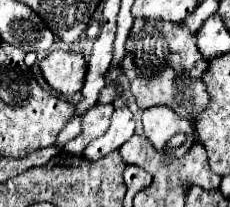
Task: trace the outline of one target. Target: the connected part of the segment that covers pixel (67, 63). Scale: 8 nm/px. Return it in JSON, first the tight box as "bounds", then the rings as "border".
{"bounds":[40,49,86,95],"border":[[[62,49],[50,51],[40,61],[40,69],[50,87],[64,95],[80,91],[86,79],[86,59],[82,53],[70,53]]]}

